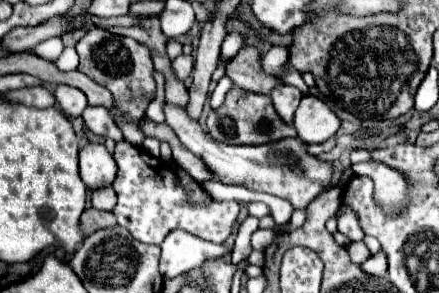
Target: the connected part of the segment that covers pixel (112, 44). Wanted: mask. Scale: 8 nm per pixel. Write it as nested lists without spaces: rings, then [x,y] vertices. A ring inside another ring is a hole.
[[[92,27],[76,45],[78,57],[80,57],[80,65],[78,71],[82,71],[84,75],[88,75],[90,79],[94,79],[96,83],[108,87],[114,95],[114,101],[118,105],[118,115],[122,115],[122,121],[115,119],[116,125],[122,131],[124,139],[132,145],[140,145],[144,134],[137,125],[137,121],[142,119],[142,115],[146,113],[146,107],[150,103],[148,95],[156,93],[156,81],[152,77],[154,65],[150,59],[150,51],[148,47],[140,45],[138,41],[130,39],[130,37],[120,37],[114,35],[102,27]],[[110,69],[110,71],[106,71]],[[112,69],[132,69],[126,73],[114,73]]]

